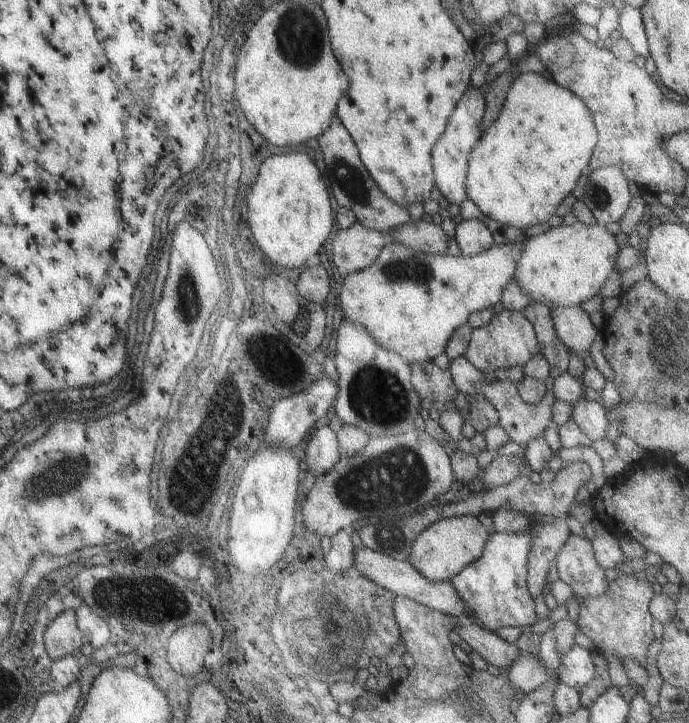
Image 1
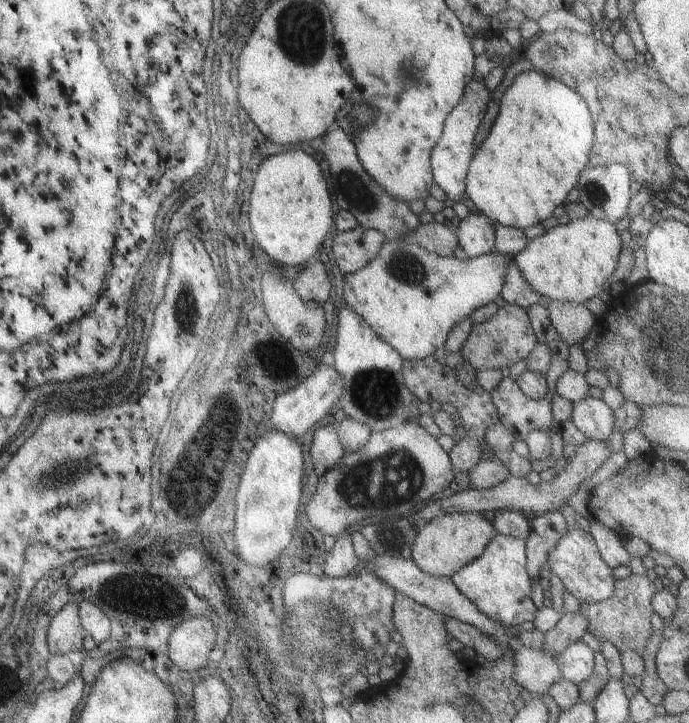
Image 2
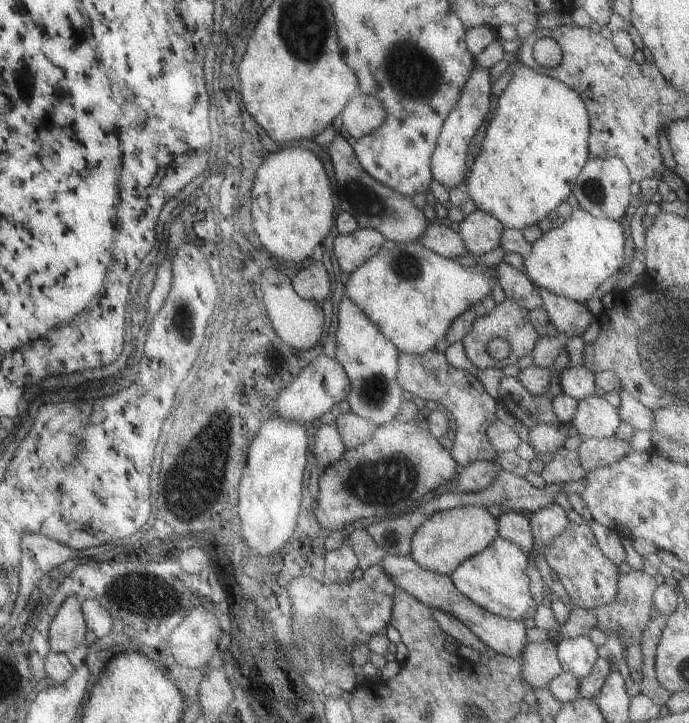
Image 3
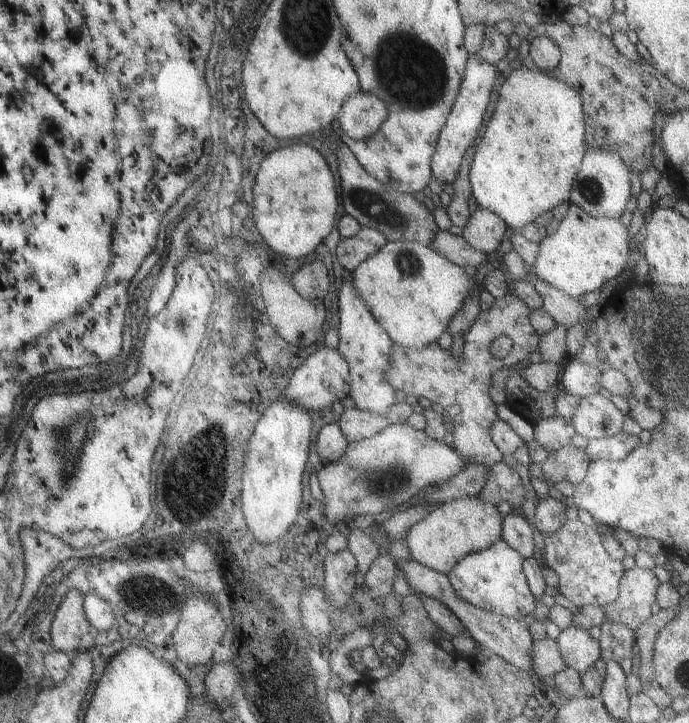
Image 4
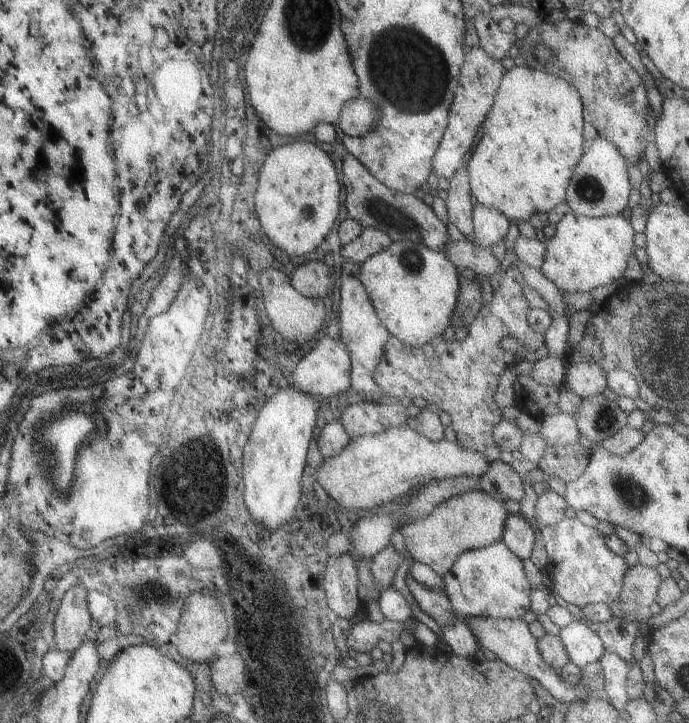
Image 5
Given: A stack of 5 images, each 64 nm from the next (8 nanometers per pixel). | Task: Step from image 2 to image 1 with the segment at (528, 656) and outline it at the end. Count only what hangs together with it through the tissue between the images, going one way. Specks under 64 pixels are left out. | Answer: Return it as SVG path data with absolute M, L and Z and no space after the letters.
M519 654L518 657L508 666L506 678L514 690L521 690L528 693L532 688L537 688L550 675L546 668L536 659L536 656L525 656Z

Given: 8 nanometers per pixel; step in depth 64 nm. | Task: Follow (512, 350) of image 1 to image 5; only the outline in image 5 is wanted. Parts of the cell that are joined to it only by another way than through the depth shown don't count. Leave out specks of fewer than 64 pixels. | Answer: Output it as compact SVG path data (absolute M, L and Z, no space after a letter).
M509 253L497 290L492 292L489 304L481 305L463 340L444 342L439 336L429 344L411 348L389 335L373 375L374 383L391 400L420 396L428 403L433 402L449 415L456 443L463 449L482 453L491 461L499 460L500 450L493 442L492 428L502 419L500 408L492 396L501 371L517 362L516 354L501 349L499 342L503 336L516 338L520 354L538 349L543 344L543 334L535 332L527 324L528 306L521 294L524 283L513 263L515 260L517 258Z

